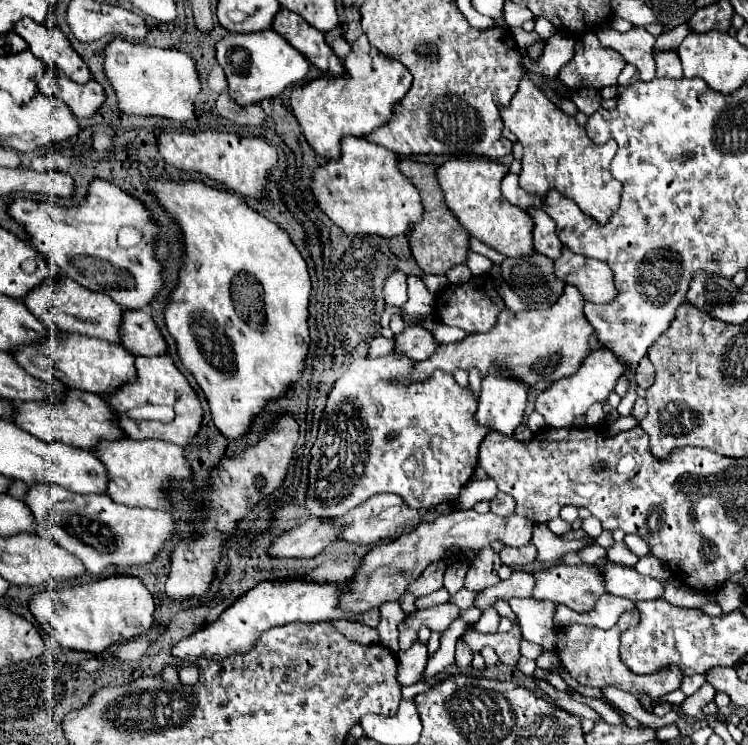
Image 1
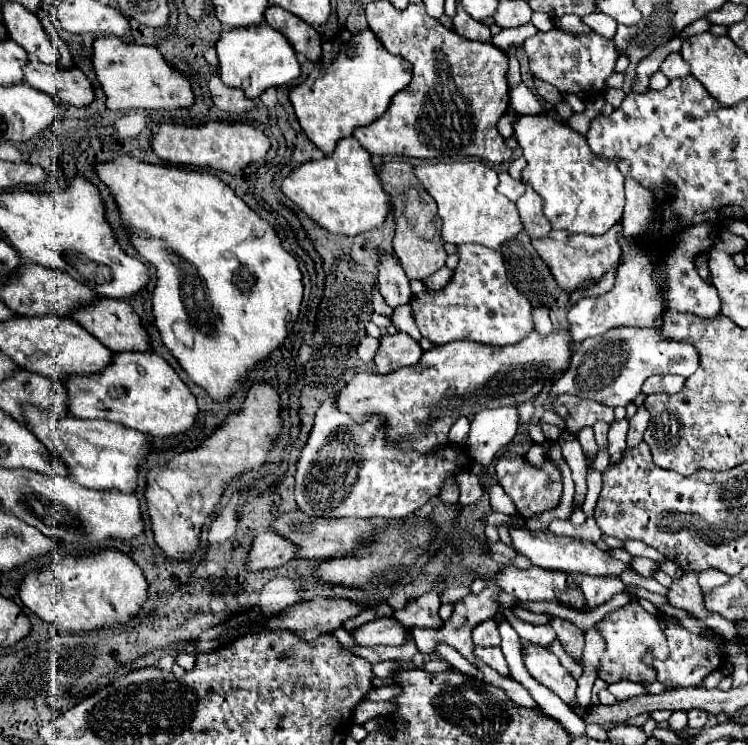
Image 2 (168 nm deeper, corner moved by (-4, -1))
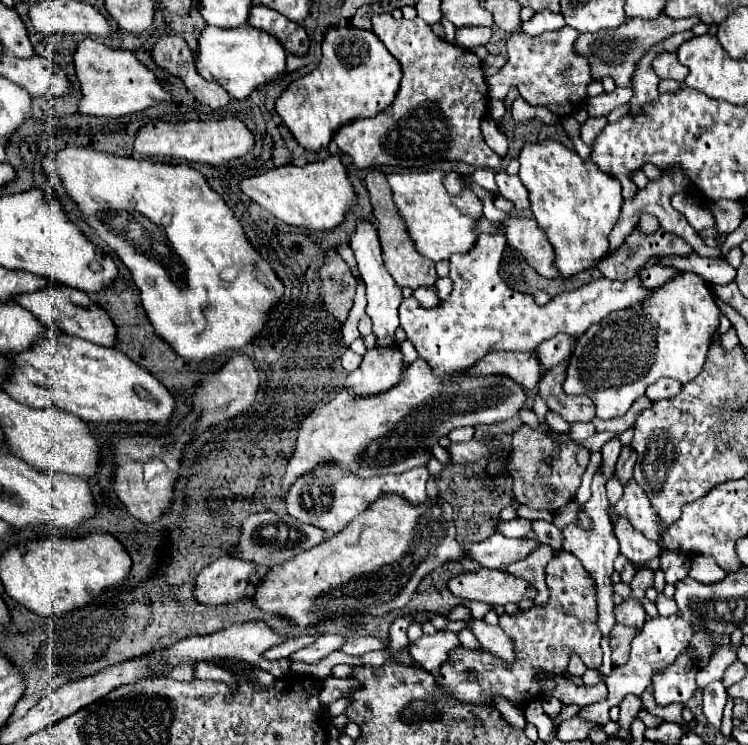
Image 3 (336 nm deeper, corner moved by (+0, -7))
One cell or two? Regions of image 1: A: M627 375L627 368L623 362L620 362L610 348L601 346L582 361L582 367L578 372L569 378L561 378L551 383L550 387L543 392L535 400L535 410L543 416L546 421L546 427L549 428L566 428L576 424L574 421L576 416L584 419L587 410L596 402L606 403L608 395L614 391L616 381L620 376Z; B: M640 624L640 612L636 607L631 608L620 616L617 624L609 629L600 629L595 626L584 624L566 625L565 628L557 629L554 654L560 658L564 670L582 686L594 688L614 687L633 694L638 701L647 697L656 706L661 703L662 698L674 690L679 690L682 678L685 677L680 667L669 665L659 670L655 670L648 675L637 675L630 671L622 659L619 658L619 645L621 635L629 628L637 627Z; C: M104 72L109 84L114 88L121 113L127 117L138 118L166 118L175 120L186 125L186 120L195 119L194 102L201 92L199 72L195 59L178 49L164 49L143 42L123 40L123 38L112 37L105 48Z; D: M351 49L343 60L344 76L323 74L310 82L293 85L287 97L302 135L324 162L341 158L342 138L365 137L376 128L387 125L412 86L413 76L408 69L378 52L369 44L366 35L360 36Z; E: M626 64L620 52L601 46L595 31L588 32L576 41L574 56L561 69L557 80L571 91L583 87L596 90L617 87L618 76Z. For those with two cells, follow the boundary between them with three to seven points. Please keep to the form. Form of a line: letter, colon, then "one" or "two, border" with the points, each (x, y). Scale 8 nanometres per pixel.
A: one
B: one
C: one
D: one
E: one

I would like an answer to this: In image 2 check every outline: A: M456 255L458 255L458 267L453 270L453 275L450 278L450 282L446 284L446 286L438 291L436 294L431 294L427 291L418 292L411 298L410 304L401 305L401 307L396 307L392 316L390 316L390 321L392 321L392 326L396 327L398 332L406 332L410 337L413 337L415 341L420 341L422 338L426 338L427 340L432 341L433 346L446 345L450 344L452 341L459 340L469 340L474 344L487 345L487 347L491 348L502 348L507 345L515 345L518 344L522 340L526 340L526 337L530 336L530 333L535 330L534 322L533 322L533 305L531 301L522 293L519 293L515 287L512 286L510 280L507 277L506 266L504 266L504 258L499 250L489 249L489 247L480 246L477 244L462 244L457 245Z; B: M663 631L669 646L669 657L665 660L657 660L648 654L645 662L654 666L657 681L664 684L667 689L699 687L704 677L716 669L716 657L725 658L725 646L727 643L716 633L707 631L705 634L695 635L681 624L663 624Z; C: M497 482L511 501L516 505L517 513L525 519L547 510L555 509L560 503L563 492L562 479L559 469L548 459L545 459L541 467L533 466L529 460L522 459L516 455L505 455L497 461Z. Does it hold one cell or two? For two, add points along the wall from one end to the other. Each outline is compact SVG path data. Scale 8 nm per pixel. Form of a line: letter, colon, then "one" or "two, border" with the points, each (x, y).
A: two, border (409, 304), (410, 316), (422, 337)
B: one
C: one

